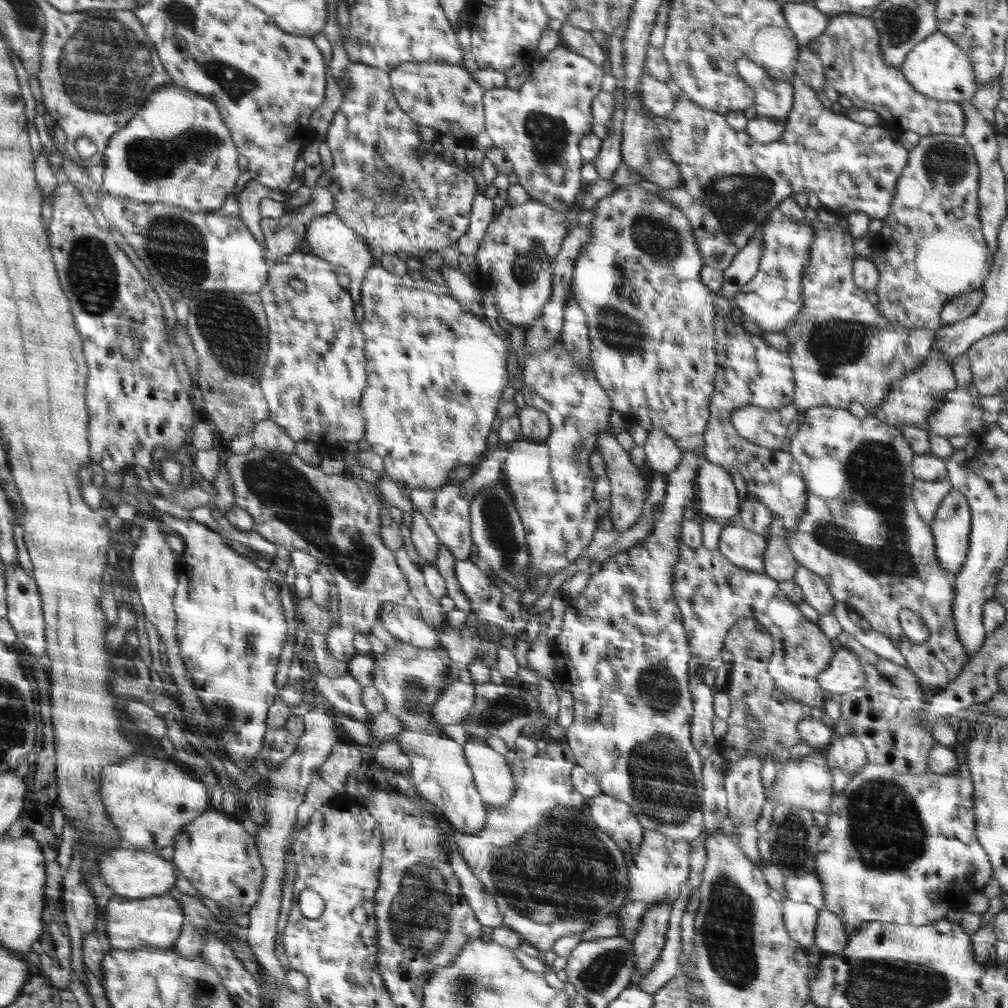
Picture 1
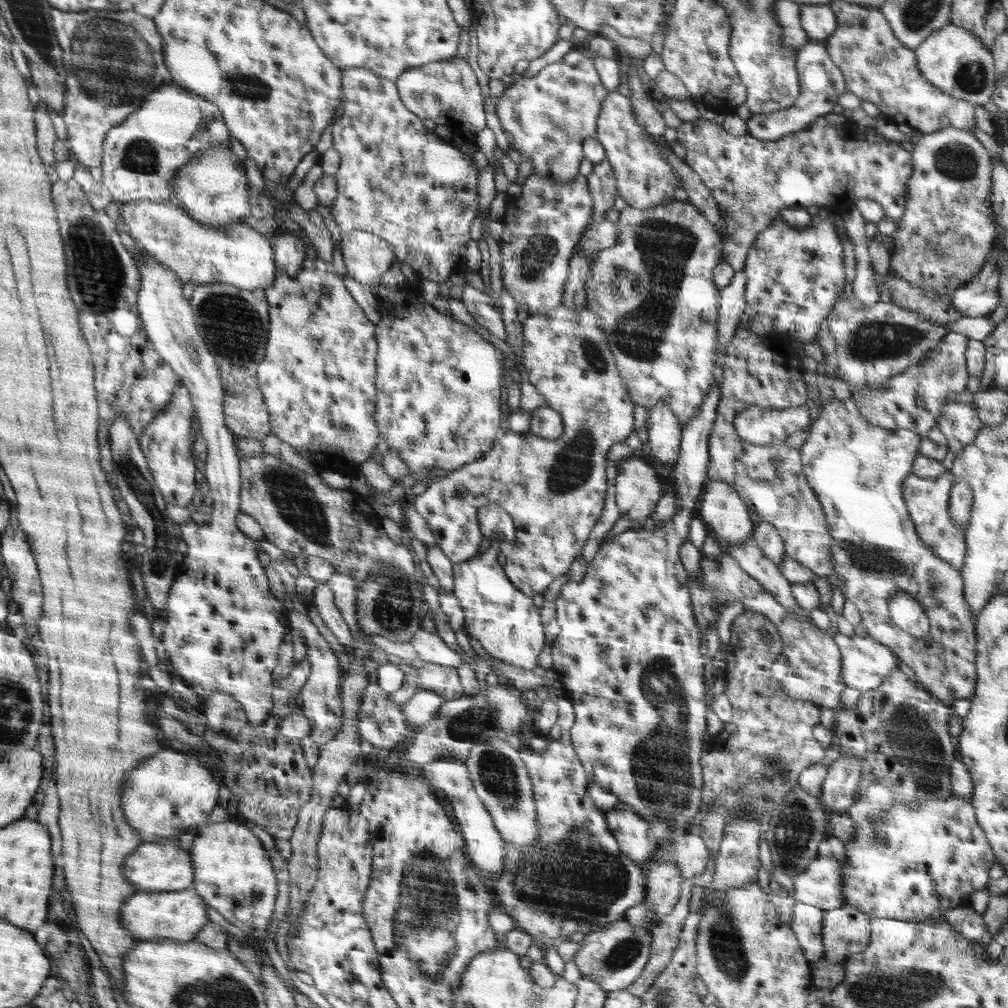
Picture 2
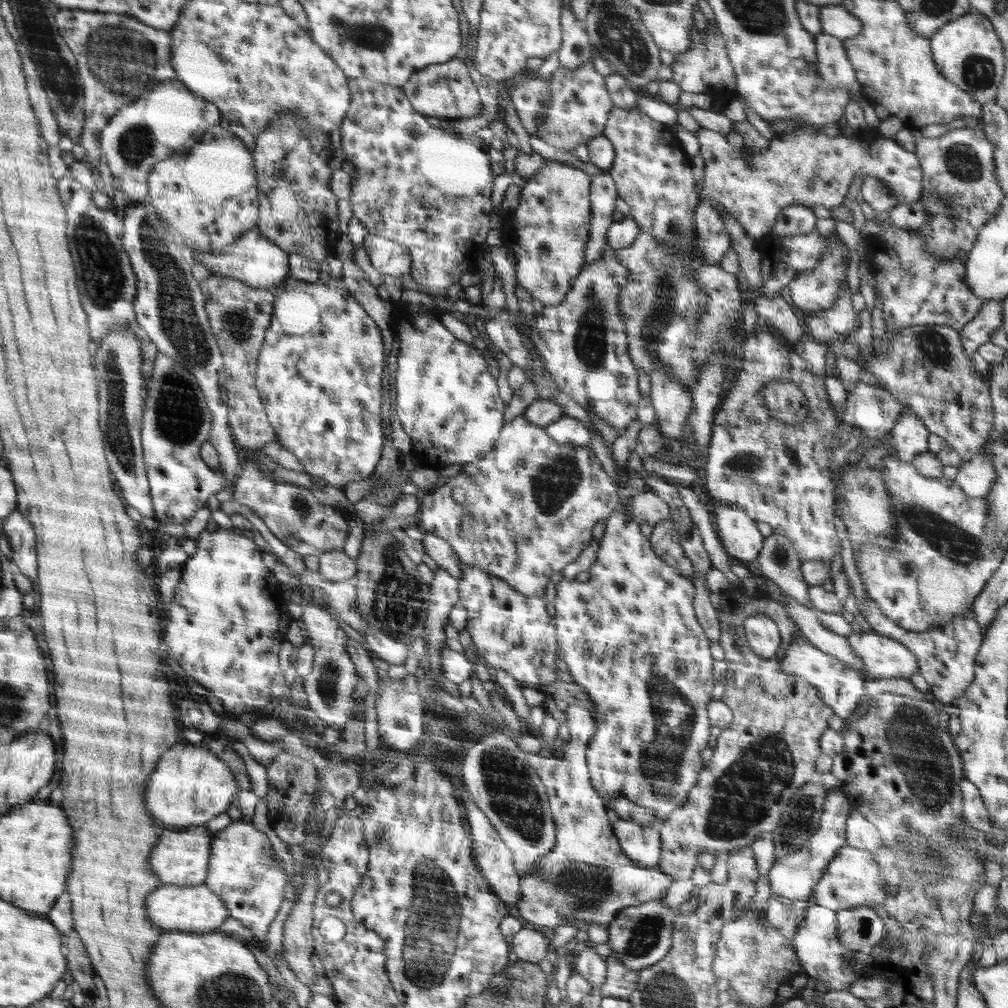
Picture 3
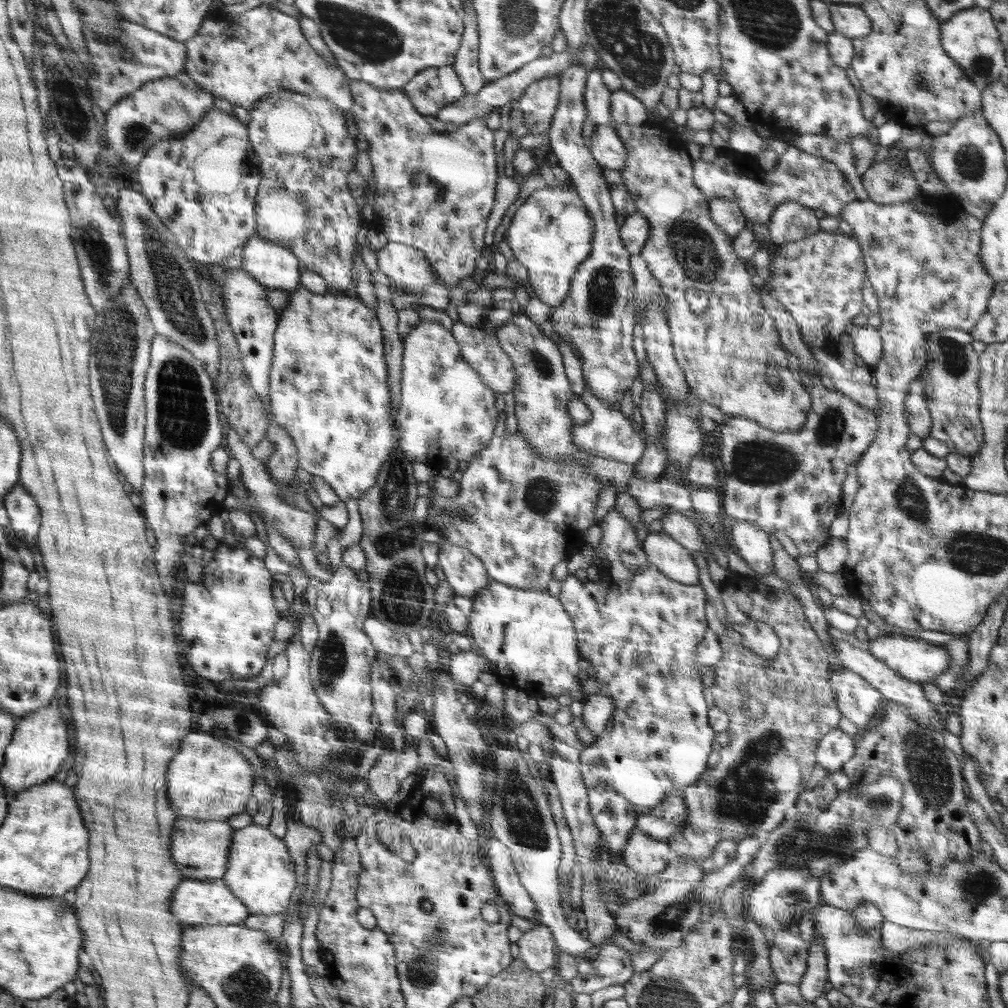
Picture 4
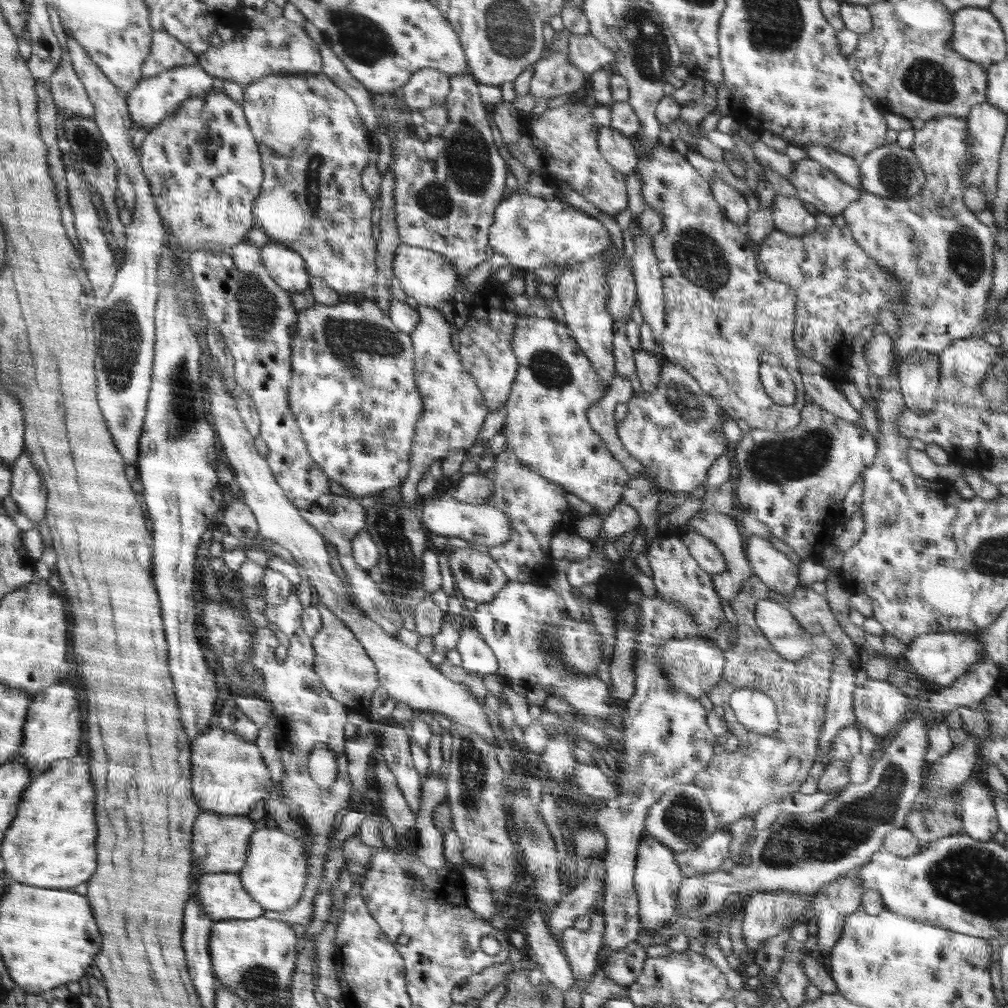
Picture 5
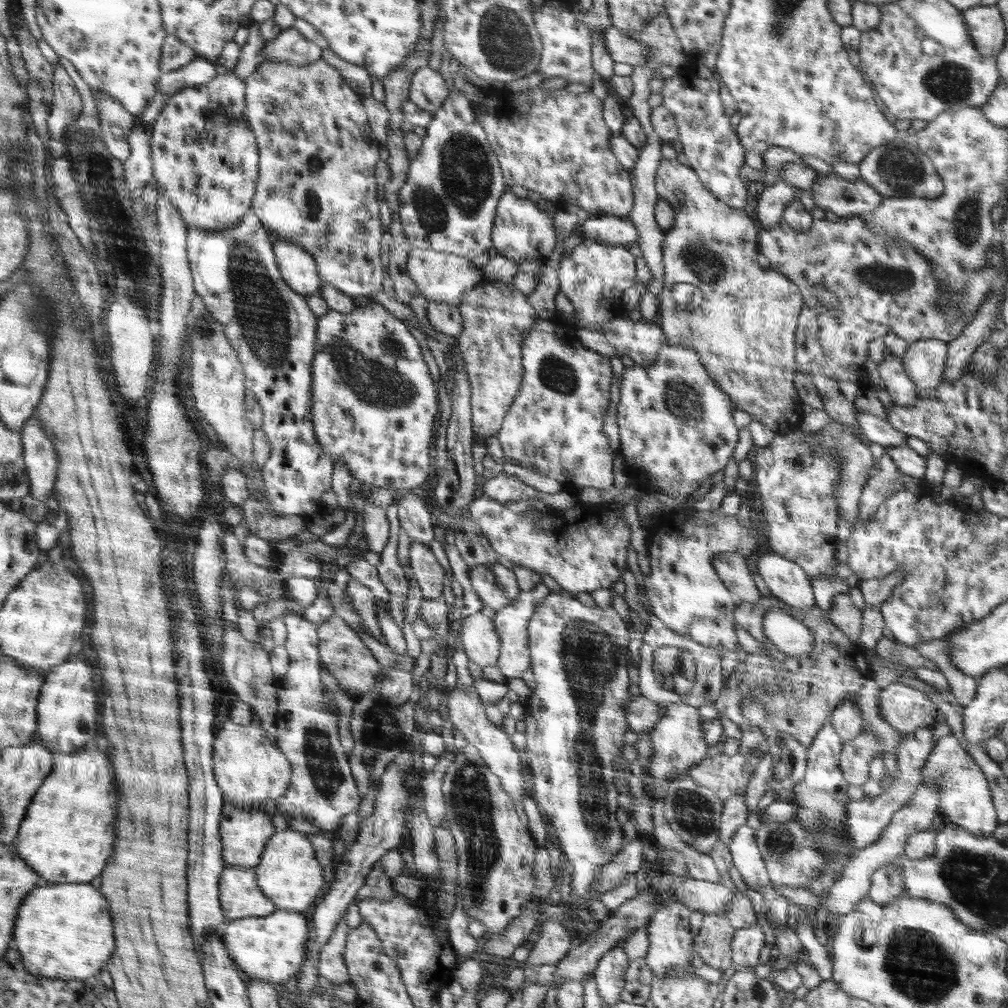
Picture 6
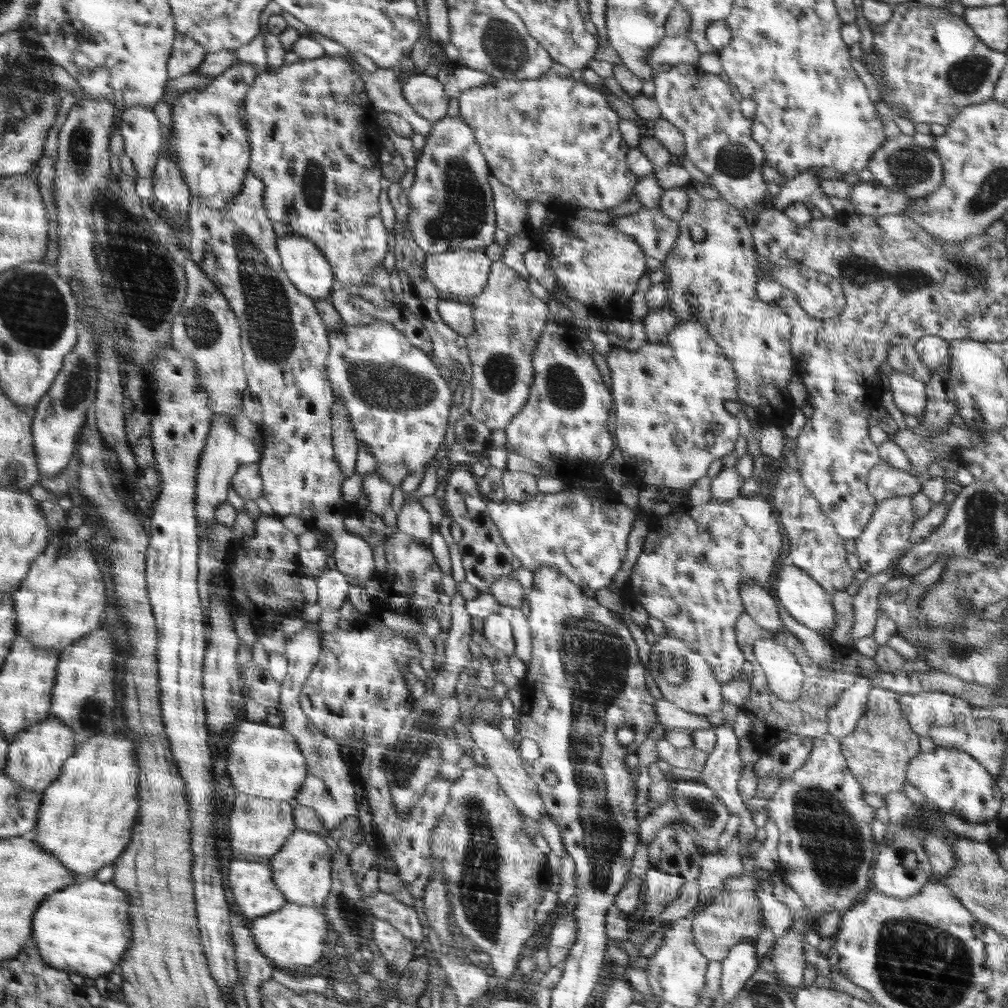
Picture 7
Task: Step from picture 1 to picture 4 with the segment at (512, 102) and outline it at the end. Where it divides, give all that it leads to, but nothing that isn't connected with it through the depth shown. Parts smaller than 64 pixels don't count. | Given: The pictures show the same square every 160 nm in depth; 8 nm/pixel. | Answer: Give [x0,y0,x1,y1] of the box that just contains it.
[584,69,611,124]

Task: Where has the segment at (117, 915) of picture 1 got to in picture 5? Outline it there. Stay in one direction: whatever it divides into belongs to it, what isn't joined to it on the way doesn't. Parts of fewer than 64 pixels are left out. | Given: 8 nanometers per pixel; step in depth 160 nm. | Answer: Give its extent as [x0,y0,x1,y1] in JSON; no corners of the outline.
[195,873,266,921]

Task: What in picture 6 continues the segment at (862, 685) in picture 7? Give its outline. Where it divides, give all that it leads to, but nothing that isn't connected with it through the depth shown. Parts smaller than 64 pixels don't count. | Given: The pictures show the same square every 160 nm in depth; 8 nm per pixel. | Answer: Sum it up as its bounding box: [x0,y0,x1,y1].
[829,696,863,743]

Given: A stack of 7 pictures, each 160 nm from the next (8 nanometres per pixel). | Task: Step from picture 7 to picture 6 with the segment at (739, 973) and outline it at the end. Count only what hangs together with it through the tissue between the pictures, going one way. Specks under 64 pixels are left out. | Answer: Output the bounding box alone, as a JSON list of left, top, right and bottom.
[731,925,765,969]

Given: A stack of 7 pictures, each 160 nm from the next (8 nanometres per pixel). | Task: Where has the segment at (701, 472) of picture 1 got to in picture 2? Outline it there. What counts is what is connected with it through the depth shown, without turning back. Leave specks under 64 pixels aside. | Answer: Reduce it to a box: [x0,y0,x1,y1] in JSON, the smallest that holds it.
[700,480,754,547]

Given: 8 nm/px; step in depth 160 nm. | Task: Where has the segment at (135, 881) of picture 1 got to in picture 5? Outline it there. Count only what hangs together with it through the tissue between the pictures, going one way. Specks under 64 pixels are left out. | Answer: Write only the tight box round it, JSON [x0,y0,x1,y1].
[192,811,256,874]

